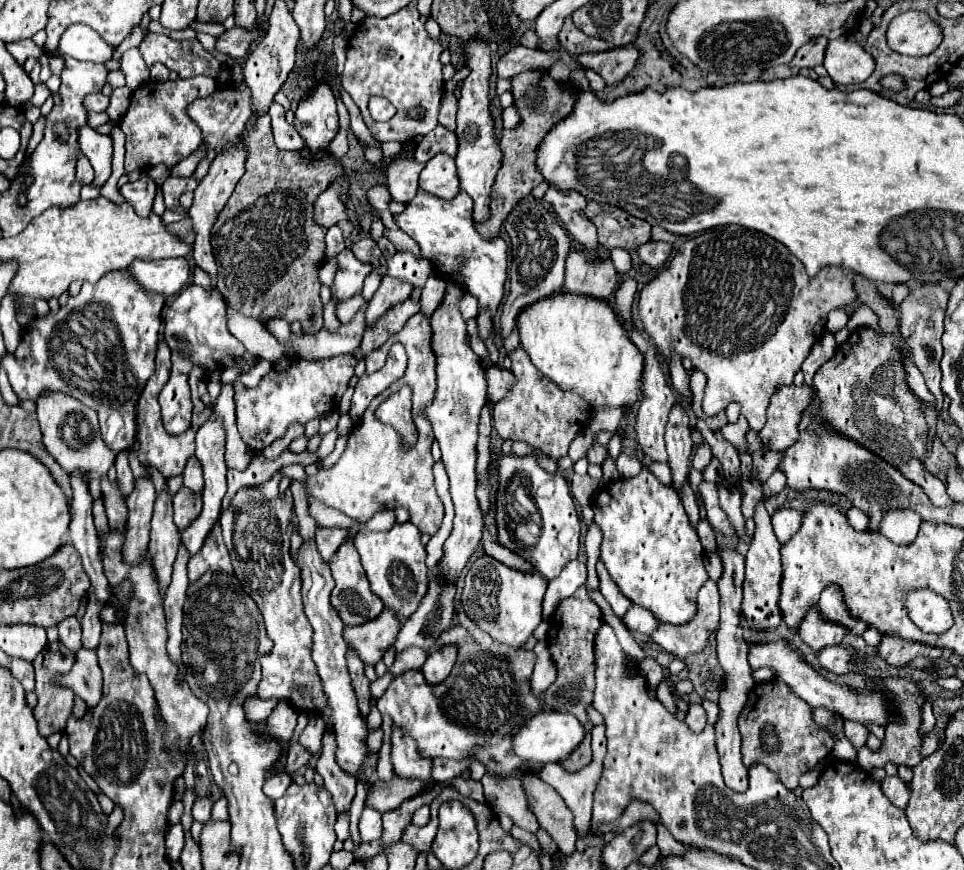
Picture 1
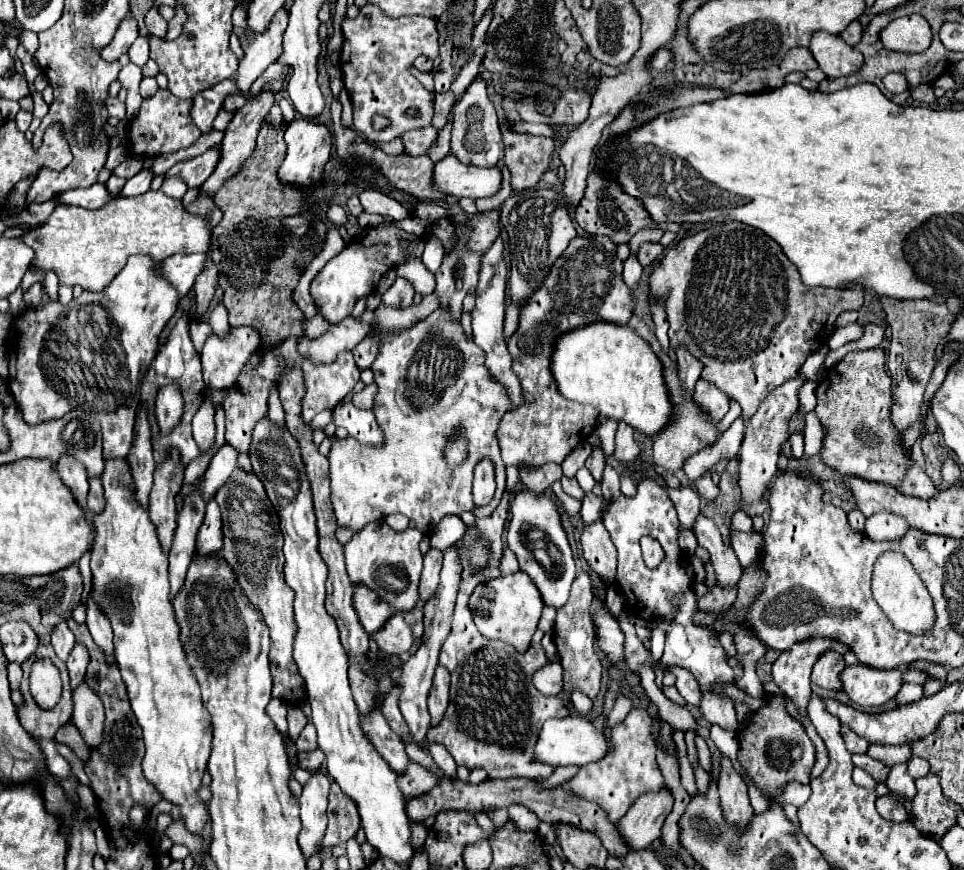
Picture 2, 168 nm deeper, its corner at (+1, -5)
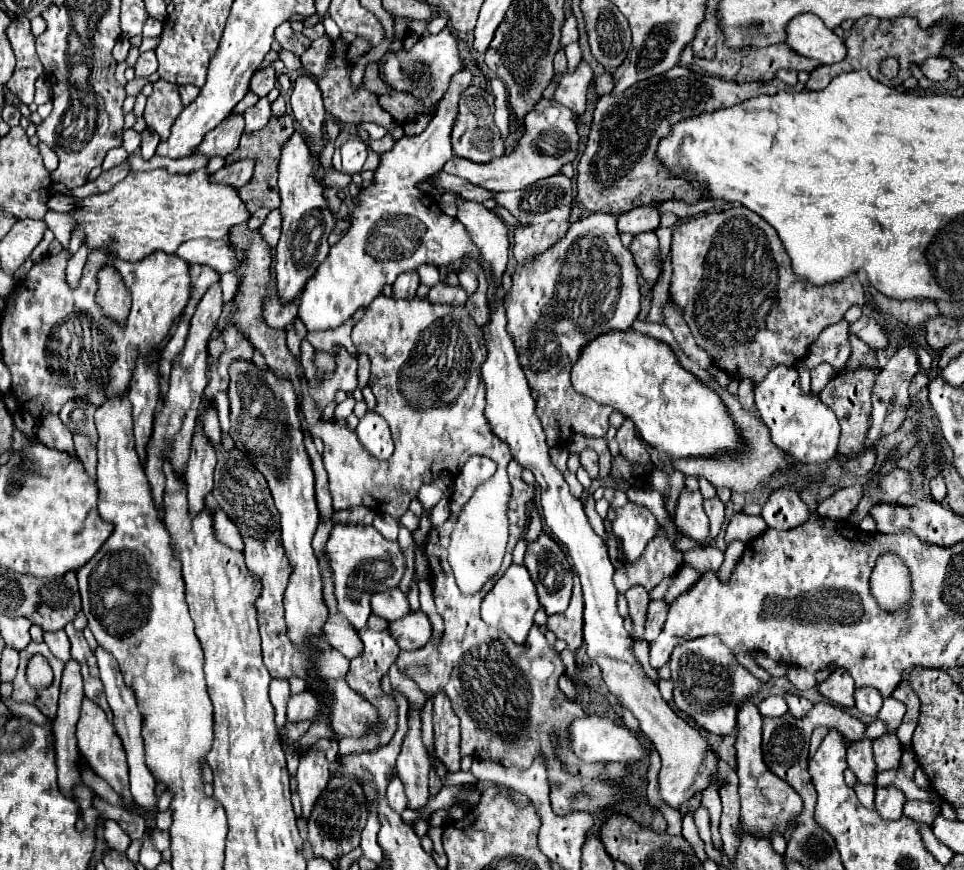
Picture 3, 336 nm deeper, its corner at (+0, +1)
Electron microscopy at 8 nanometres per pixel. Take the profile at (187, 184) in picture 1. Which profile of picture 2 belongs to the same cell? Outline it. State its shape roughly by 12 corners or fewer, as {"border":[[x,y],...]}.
{"border":[[220,149],[176,163],[166,173],[200,187],[218,163]]}

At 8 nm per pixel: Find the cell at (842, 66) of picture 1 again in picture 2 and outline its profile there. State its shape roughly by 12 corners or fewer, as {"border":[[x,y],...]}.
{"border":[[818,33],[810,51],[830,77],[864,65],[862,53],[838,35]]}

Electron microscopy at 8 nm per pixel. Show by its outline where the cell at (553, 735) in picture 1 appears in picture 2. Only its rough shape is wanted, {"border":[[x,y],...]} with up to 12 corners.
{"border":[[580,715],[548,719],[534,757],[552,767],[606,755],[602,731]]}

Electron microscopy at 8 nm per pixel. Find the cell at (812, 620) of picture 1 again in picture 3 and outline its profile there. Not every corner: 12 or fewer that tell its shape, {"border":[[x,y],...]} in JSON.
{"border":[[833,671],[817,689],[825,699],[851,709],[855,685]]}

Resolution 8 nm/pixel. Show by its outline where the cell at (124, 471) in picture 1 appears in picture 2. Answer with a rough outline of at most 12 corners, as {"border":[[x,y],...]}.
{"border":[[106,461],[94,601],[144,777],[202,833],[210,715],[132,475]]}

